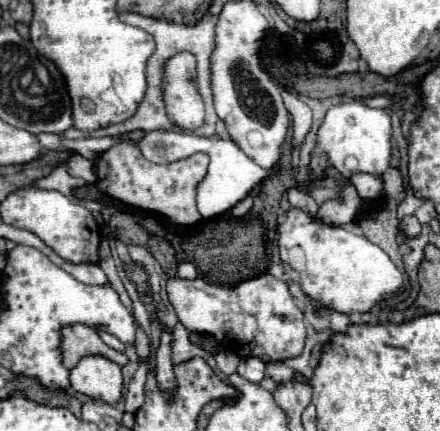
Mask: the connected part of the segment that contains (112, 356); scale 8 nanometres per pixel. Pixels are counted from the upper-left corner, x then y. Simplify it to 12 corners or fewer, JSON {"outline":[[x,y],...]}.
{"outline":[[63,328],[63,364],[71,370],[85,356],[99,354],[119,366],[129,358],[109,348],[95,328]]}

